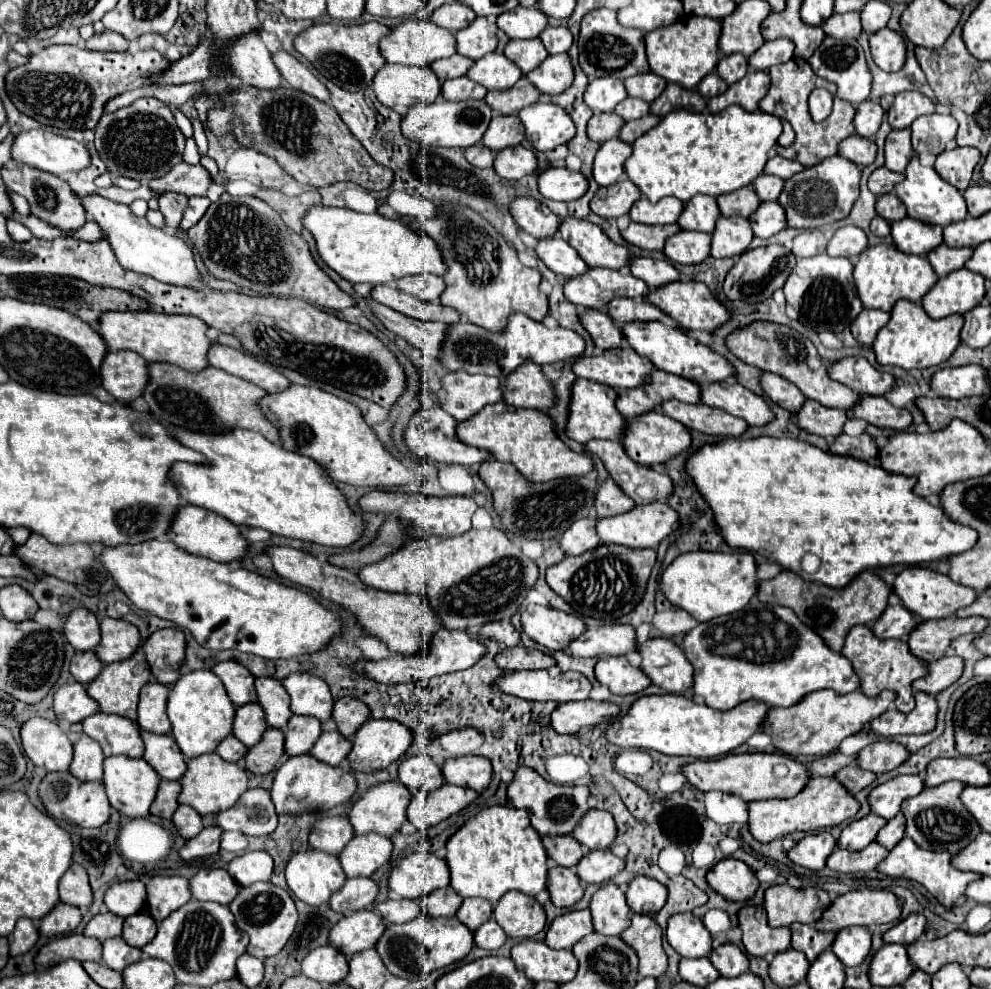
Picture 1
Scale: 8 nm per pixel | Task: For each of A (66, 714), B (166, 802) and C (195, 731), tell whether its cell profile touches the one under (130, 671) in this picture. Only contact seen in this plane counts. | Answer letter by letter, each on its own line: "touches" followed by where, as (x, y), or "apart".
A: touches (91, 697)
B: apart
C: apart

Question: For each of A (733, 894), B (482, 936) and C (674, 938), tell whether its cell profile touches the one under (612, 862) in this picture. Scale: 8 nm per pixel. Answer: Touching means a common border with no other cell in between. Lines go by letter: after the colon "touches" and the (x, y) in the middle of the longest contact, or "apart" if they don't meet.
A: apart
B: apart
C: apart

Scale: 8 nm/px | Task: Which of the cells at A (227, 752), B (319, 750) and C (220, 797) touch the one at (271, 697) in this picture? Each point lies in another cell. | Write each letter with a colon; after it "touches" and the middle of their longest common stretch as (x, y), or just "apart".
A: apart
B: apart
C: apart

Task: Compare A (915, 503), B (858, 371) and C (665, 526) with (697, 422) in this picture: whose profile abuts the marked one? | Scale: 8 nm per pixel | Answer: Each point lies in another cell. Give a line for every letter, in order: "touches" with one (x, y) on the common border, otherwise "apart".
A: touches (727, 437)
B: apart
C: apart

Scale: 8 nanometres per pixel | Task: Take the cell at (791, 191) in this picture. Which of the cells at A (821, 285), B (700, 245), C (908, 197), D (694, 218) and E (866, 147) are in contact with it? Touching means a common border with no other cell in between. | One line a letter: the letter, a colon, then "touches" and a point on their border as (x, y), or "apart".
A: apart
B: apart
C: apart
D: apart
E: touches (849, 160)

